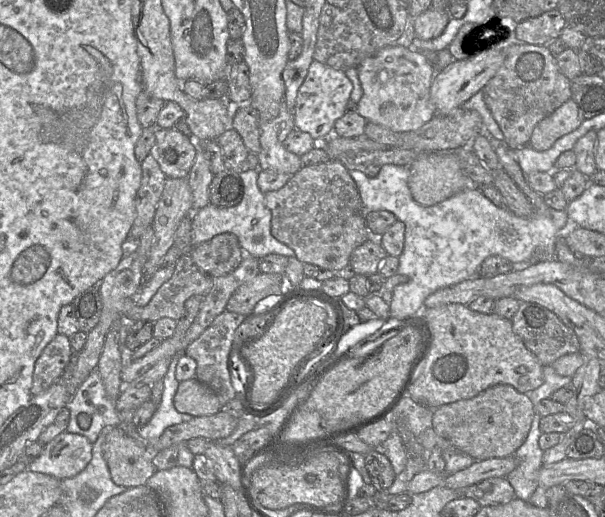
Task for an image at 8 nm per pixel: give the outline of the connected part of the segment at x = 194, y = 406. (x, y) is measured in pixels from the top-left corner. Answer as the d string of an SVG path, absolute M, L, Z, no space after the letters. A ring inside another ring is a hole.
M197 378L179 382L173 399L174 407L192 416L208 416L222 409L216 393Z

